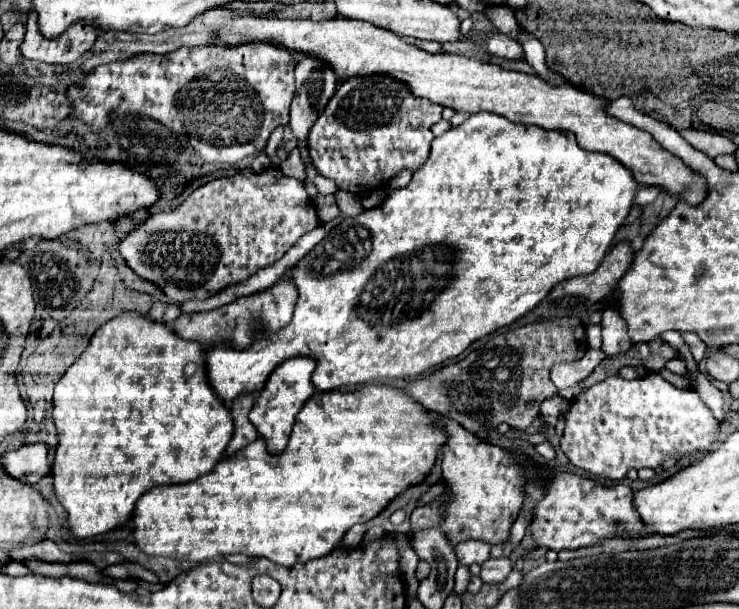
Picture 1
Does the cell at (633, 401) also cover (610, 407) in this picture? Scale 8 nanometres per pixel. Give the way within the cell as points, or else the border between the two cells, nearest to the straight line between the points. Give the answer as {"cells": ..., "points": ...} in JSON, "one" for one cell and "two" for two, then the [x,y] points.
{"cells":"one","points":[[623,409]]}

